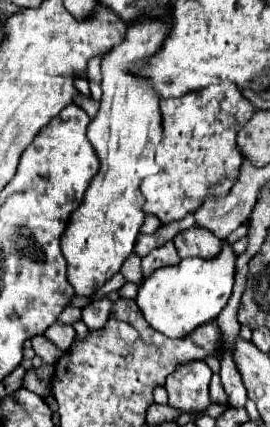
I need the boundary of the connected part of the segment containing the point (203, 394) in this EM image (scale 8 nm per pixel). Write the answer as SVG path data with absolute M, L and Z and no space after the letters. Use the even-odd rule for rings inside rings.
M205 361L179 365L165 383L169 405L181 411L201 411L209 405L209 379L213 371Z

